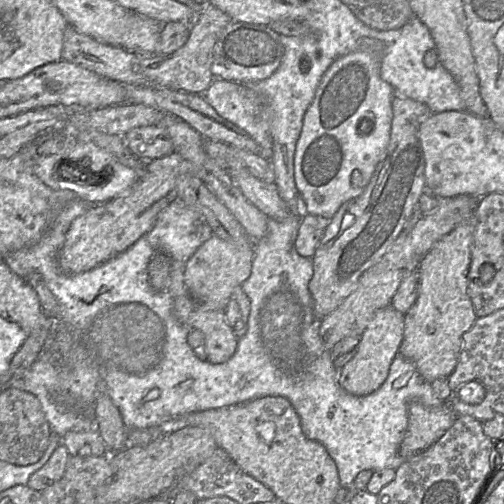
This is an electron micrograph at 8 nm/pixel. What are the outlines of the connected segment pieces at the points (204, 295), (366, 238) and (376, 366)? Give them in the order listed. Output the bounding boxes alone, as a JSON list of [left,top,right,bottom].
[[184,235,255,311],[309,95,432,320],[339,305,405,396]]

